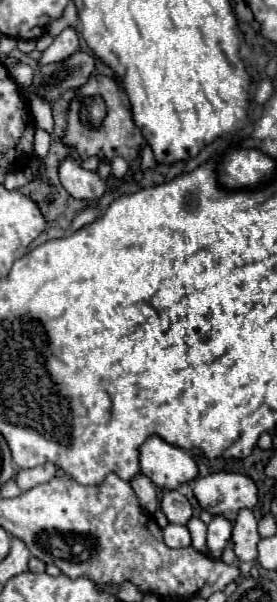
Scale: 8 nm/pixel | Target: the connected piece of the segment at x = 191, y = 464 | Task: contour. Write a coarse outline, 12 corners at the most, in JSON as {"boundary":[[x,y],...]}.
{"boundary":[[159,436],[139,450],[141,472],[163,490],[197,478],[197,462]]}

